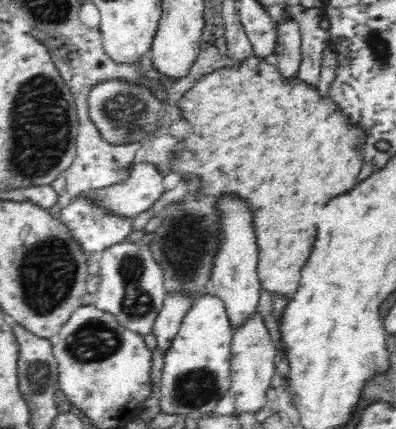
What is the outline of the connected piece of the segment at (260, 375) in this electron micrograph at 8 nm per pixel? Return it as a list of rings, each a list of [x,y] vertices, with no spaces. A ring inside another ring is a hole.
[[[255,310],[248,320],[242,321],[235,328],[232,342],[233,378],[230,391],[236,398],[236,409],[234,413],[258,412],[266,403],[266,390],[270,388],[272,376],[275,373],[274,358],[278,354],[278,347],[270,336],[270,328],[266,324],[266,316]]]

